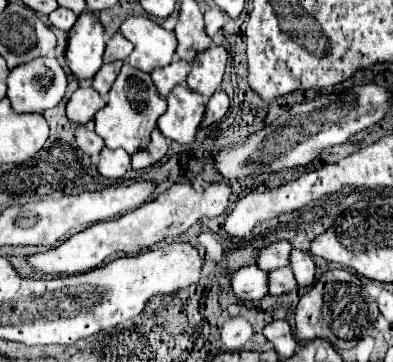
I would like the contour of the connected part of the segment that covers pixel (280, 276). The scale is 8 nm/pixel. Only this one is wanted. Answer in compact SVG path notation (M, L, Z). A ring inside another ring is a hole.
M281 267L277 271L269 271L269 295L283 295L299 289L291 267Z

